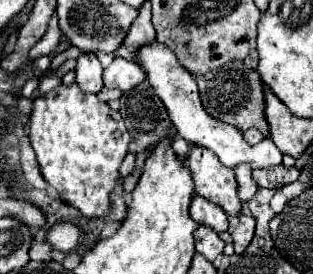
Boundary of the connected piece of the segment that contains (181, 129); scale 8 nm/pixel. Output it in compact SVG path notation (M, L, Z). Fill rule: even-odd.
M150 43L140 49L138 61L144 65L150 85L154 87L156 95L164 101L170 121L176 125L178 135L182 139L186 139L188 143L210 149L212 153L216 153L216 157L226 167L236 167L236 165L246 163L246 165L250 165L250 169L268 169L268 167L276 167L282 163L282 151L274 145L272 139L266 137L260 143L250 145L250 143L246 143L246 139L238 127L222 123L218 119L212 119L206 113L206 109L200 103L200 93L198 93L198 85L196 85L194 77L178 63L176 55L168 47L162 47L160 43Z

